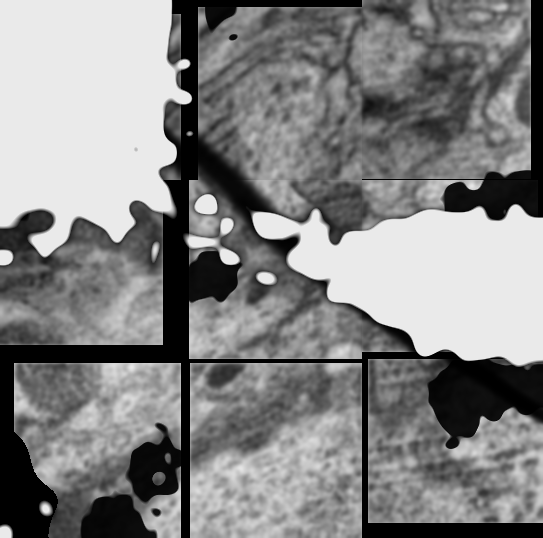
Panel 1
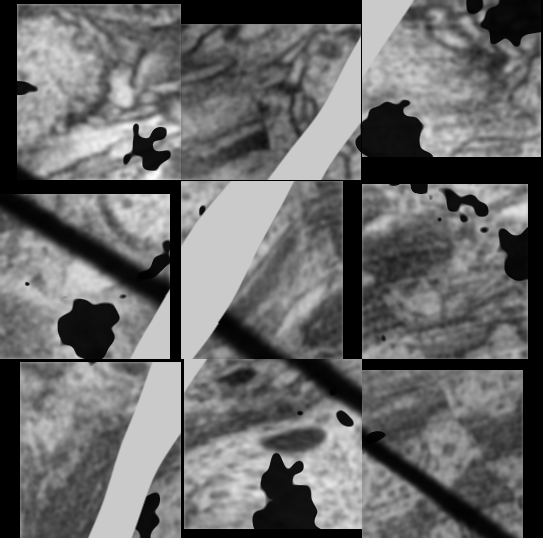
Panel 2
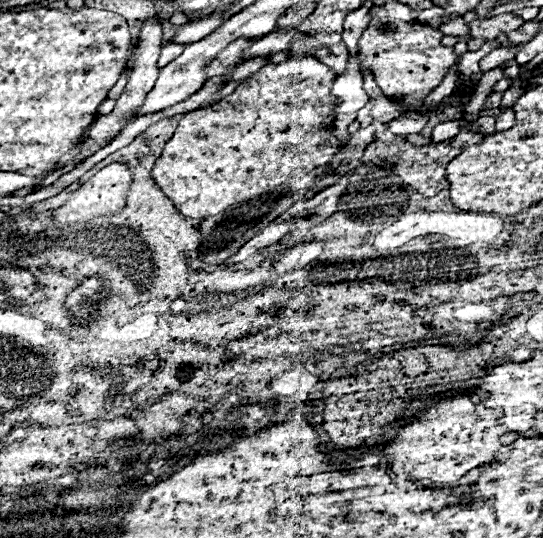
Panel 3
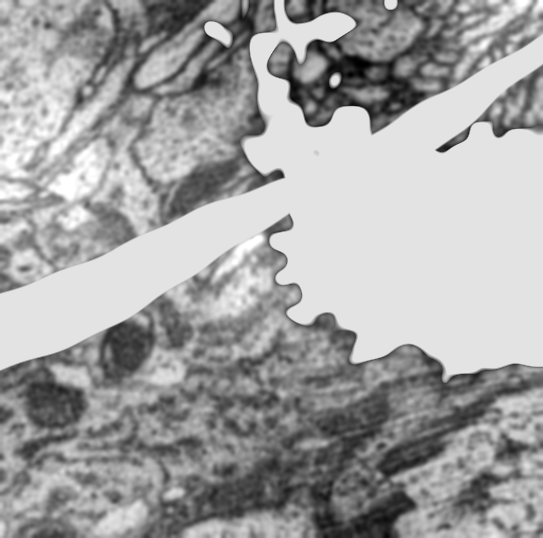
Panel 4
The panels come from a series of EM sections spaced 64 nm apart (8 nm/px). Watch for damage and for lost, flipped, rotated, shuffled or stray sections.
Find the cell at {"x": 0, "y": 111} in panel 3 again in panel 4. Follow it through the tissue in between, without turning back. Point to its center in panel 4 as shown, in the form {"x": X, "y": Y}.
{"x": 6, "y": 75}

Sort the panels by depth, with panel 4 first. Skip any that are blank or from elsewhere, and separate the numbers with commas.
4, 3, 1, 2

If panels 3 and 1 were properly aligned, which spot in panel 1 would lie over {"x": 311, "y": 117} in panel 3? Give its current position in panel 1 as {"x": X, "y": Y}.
{"x": 289, "y": 133}

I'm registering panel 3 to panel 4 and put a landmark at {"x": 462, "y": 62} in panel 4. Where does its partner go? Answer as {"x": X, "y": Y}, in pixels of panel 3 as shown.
{"x": 480, "y": 92}

